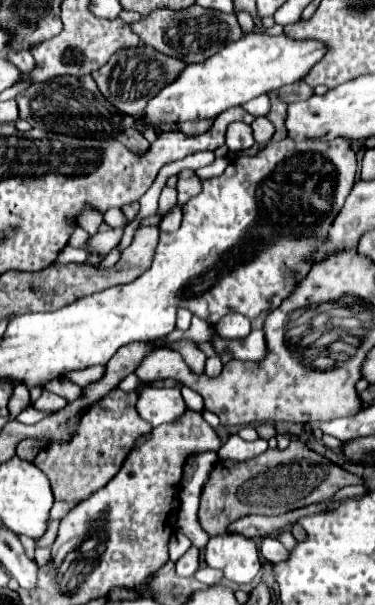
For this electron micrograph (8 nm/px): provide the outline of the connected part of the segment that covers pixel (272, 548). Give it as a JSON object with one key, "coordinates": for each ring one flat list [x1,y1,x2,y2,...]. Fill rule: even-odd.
{"coordinates":[[264,536,260,540,260,554,266,562,274,564,274,562,280,562,282,558,286,558,288,550,274,538,274,536]]}

